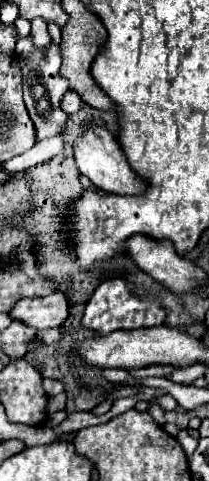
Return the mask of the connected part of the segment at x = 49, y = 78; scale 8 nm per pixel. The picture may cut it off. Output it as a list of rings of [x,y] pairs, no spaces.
[[[25,38],[25,40],[17,42],[17,52],[21,52],[29,60],[27,66],[21,70],[23,72],[23,100],[25,100],[29,116],[31,116],[31,122],[35,126],[35,138],[37,138],[37,142],[41,142],[45,138],[57,136],[67,124],[69,114],[61,108],[61,100],[63,100],[63,94],[69,90],[69,82],[67,82],[67,78],[63,78],[59,74],[61,54],[55,44],[51,44],[51,48],[47,52],[39,52],[31,46],[31,38]]]

